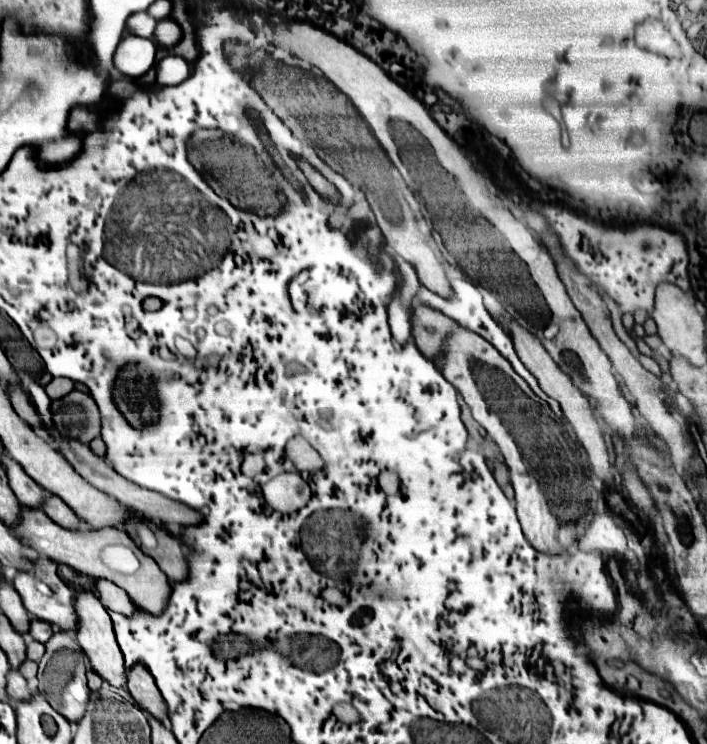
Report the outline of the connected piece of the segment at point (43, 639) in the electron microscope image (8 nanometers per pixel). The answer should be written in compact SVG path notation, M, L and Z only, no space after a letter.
M31 619L31 625L29 625L29 635L39 641L39 643L47 643L49 637L51 637L53 629L51 625L47 625L47 621L39 621L39 619Z

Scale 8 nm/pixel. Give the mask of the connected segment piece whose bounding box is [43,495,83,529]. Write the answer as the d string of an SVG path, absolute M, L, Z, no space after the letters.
M51 495L51 497L47 497L47 499L43 501L43 511L45 511L55 523L59 523L59 525L63 525L63 527L71 527L71 529L83 527L83 523L79 523L75 511L73 511L71 507L67 507L67 505L63 503L63 499L59 499L59 497L55 497L55 495Z

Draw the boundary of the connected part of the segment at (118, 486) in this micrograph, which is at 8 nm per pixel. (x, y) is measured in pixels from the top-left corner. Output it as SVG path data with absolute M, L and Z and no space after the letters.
M51 433L51 437L55 439L57 443L57 451L67 459L67 463L71 463L71 467L81 475L85 477L85 481L89 481L93 487L99 487L103 493L115 497L117 501L121 501L123 505L131 507L131 509L137 509L141 515L145 517L151 517L151 519L157 519L157 521L163 521L163 523L177 523L177 525L195 525L201 521L201 513L189 509L187 505L183 503L177 503L177 501L171 501L159 493L153 493L153 491L147 491L143 487L137 487L135 483L127 481L125 477L121 477L111 465L105 463L103 457L99 457L97 453L93 453L93 449L77 439L71 439L71 437L63 437L59 433Z

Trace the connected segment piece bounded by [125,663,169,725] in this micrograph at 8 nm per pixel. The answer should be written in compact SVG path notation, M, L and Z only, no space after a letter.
M135 663L133 667L127 669L125 675L125 685L131 693L131 697L145 709L151 711L151 715L159 717L165 725L169 725L167 721L167 713L165 713L165 705L163 705L163 697L149 673L149 669L143 663Z

